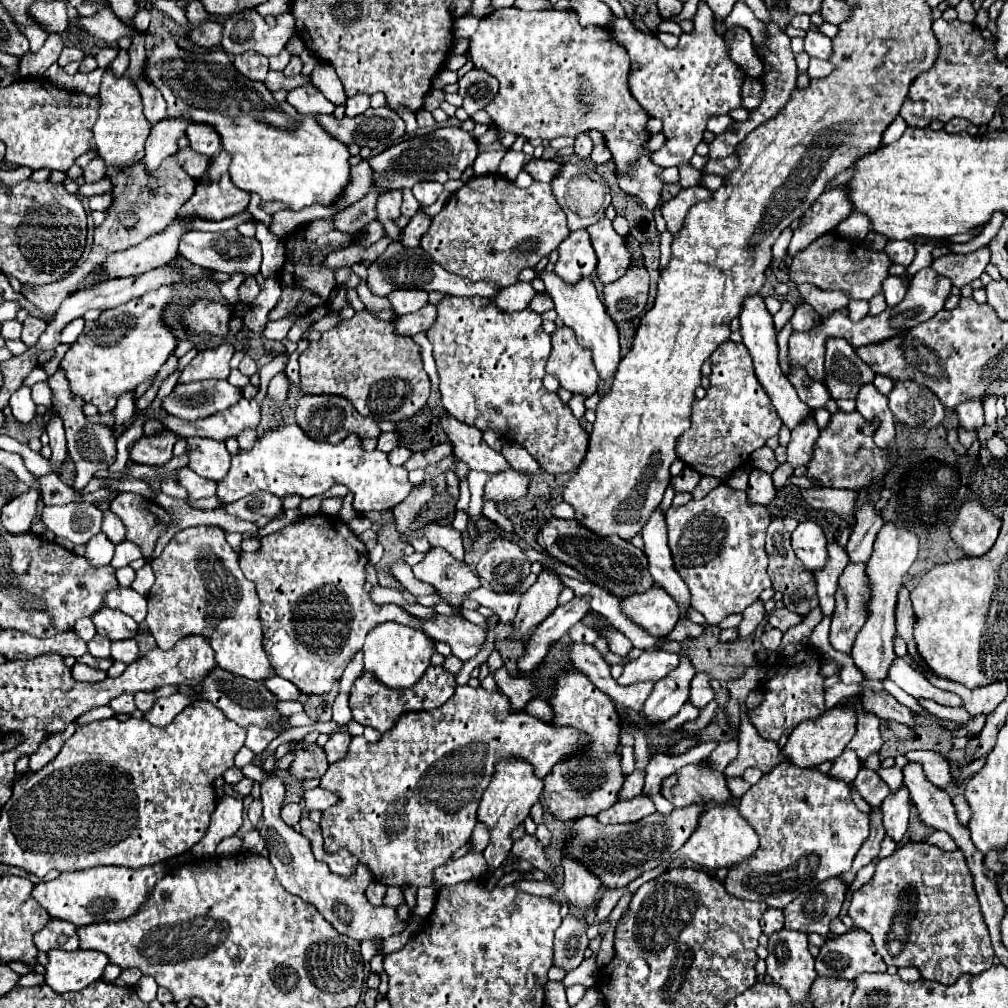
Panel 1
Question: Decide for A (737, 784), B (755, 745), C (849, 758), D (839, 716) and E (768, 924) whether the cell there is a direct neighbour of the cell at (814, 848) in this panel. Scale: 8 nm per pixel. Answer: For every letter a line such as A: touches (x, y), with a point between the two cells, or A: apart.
A: touches (743, 793)
B: touches (774, 767)
C: touches (838, 779)
D: touches (798, 765)
E: touches (775, 907)

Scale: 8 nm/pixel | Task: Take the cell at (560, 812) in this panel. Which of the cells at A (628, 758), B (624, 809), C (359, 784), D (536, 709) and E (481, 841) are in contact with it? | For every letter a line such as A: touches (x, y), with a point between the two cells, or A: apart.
A: touches (620, 766)
B: touches (606, 808)
C: touches (576, 752)
D: touches (552, 711)
E: apart

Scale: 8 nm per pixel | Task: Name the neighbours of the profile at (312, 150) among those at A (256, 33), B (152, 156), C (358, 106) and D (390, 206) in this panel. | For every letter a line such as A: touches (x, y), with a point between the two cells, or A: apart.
A: touches (226, 52)
B: touches (179, 117)
C: apart
D: apart

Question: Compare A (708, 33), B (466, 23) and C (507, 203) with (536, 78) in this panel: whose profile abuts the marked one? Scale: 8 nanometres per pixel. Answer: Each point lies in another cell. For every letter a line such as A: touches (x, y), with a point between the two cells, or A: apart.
A: touches (629, 71)
B: touches (476, 29)
C: apart

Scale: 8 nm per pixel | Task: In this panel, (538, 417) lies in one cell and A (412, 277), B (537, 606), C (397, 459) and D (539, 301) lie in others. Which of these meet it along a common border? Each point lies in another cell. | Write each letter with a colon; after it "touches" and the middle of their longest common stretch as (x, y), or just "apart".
A: touches (468, 296)
B: apart
C: apart
D: touches (534, 311)

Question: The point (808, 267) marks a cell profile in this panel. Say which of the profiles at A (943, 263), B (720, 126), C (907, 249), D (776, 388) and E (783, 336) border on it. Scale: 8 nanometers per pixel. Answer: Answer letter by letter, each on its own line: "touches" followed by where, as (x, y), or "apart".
A: apart
B: apart
C: touches (888, 256)
D: apart
E: apart

